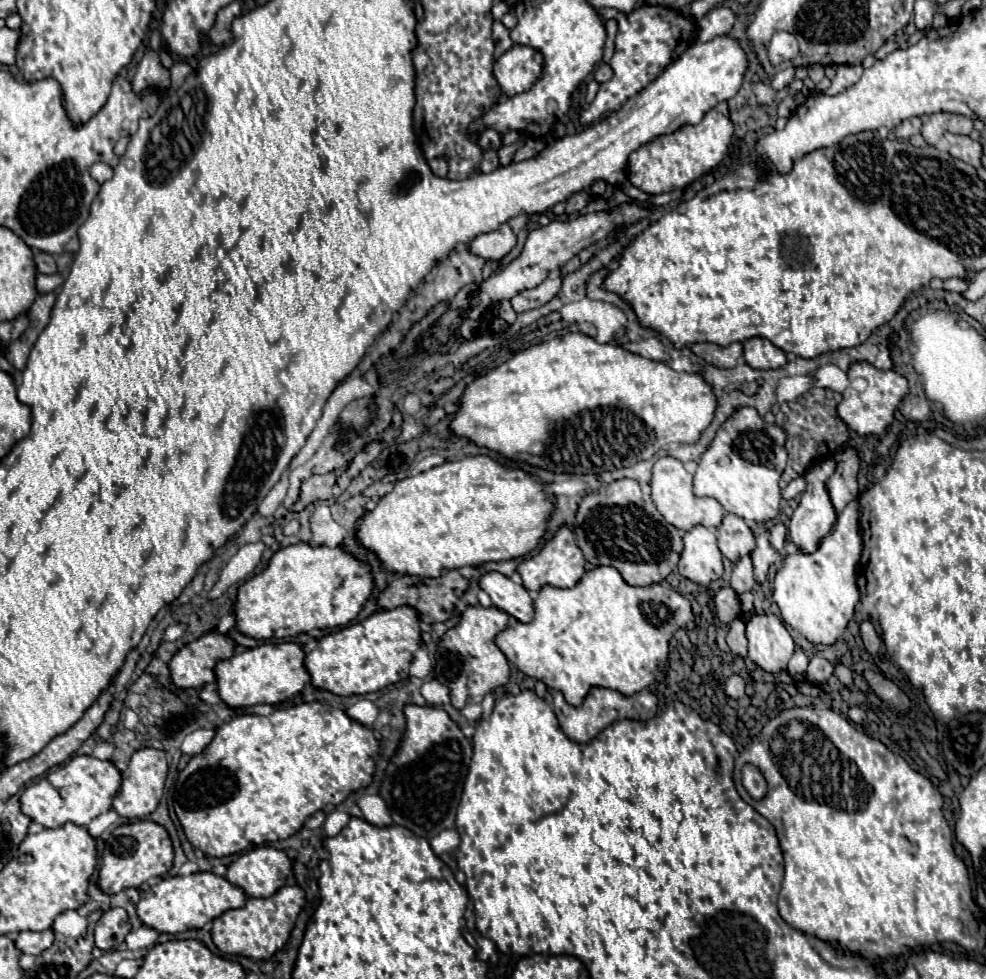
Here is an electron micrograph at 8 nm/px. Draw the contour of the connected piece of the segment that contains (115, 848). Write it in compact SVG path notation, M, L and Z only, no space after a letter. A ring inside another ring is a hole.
M152 820L122 824L112 832L110 840L106 842L98 886L106 894L116 894L132 886L138 888L150 878L164 876L172 868L172 864L174 864L174 846L164 826Z

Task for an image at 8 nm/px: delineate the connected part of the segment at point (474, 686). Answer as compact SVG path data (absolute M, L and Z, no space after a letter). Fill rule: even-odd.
M472 606L466 608L466 612L462 614L462 620L456 628L448 630L440 644L438 644L438 652L436 652L436 666L434 666L434 678L440 680L442 684L446 684L450 688L450 696L452 696L452 706L462 710L466 704L470 702L482 702L484 696L500 686L506 686L510 680L510 666L506 656L502 654L502 650L496 646L496 636L506 630L510 626L510 616L498 608L482 608L482 606Z

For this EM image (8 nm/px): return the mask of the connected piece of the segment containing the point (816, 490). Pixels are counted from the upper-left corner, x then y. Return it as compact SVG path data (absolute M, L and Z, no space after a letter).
M824 460L816 466L812 466L812 470L808 470L806 480L808 480L808 488L804 490L798 508L794 510L790 524L788 524L788 540L804 554L812 554L818 550L820 542L828 536L828 532L832 530L834 522L836 522L836 512L834 506L828 498L828 492L824 488L824 482L834 474L834 460Z

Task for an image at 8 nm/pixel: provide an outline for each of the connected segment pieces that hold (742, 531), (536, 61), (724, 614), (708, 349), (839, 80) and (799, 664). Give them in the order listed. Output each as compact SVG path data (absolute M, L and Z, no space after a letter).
M724 514L724 522L718 526L718 546L730 562L738 562L756 550L756 536L740 516Z
M514 44L494 62L494 78L498 80L500 92L506 96L516 96L528 90L540 76L540 70L542 58L530 46Z
M722 586L714 594L714 608L724 626L730 626L732 620L736 620L742 614L742 606L738 600L738 594L730 586Z
M696 342L696 344L690 344L690 350L698 358L706 360L708 364L714 364L714 366L720 366L720 368L736 366L738 358L744 354L742 342L732 342L730 346L718 346L718 344L712 344L712 342Z
M838 66L838 74L832 80L832 86L826 90L828 96L836 96L844 92L848 86L854 86L862 76L862 66Z
M795 651L788 663L787 672L795 681L803 680L806 676L808 664L808 657L802 651Z

